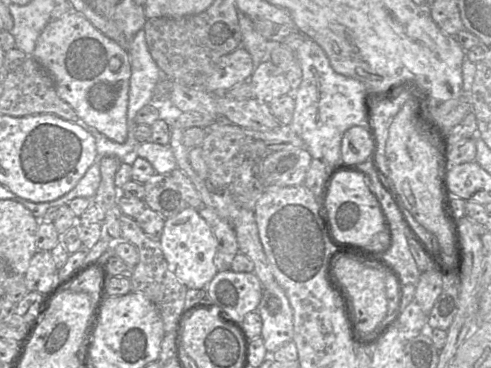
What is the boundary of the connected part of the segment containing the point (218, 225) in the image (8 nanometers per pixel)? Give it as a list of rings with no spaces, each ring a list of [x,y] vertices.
[[[203,206],[199,215],[207,222],[216,239],[215,265],[219,271],[230,270],[229,266],[238,253],[239,244],[233,227],[213,209]]]

